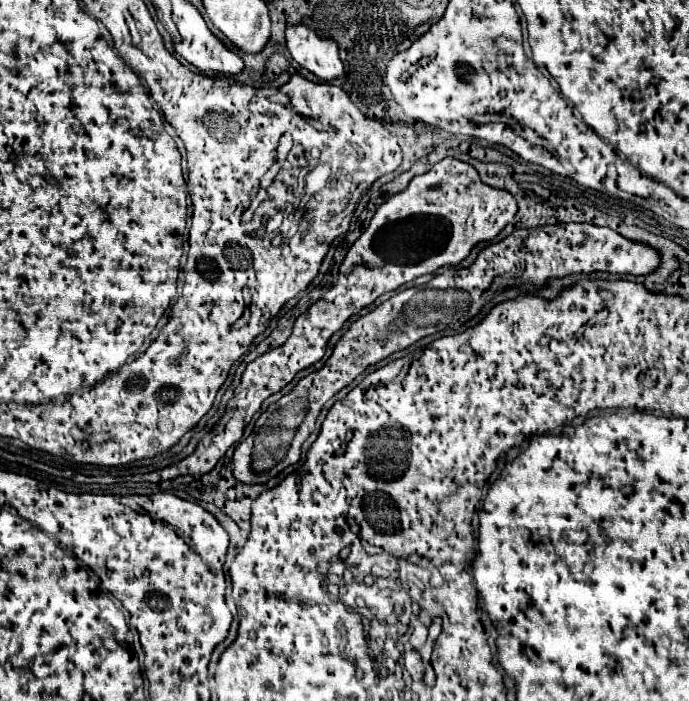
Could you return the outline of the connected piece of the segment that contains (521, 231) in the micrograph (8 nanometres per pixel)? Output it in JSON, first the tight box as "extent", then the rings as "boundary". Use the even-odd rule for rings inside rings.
{"extent":[460,224,660,322],"boundary":[[[556,224],[556,226],[538,226],[538,228],[518,228],[504,240],[488,244],[476,256],[468,268],[460,268],[460,290],[470,296],[470,306],[462,312],[464,322],[480,312],[486,304],[484,290],[494,286],[494,278],[500,274],[528,276],[534,284],[542,284],[544,278],[566,276],[578,272],[632,272],[636,276],[652,272],[660,266],[658,252],[648,244],[632,242],[620,236],[610,228],[600,228],[594,224]],[[492,284],[492,286],[490,286]]]}

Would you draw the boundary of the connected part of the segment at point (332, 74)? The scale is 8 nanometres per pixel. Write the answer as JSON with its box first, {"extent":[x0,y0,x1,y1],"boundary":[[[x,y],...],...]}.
{"extent":[286,26,344,82],"boundary":[[[288,26],[286,44],[292,58],[320,80],[328,82],[344,74],[344,64],[338,54],[338,44],[326,38],[320,38],[308,26]]]}

